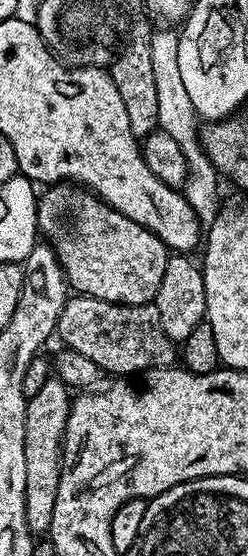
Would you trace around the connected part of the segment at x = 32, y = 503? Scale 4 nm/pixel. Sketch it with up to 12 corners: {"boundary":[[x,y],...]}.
{"boundary":[[70,389],[26,406],[26,522],[50,533]]}

